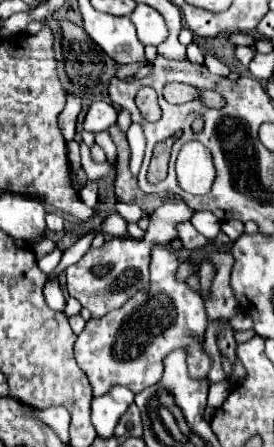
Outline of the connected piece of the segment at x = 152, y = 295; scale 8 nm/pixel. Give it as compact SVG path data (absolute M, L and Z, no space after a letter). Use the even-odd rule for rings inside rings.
M154 248L150 262L148 290L132 296L122 308L102 318L92 318L78 336L74 352L78 366L86 372L92 396L106 394L112 386L126 386L134 394L158 384L164 372L164 358L178 348L188 352L188 376L202 380L212 370L212 356L204 350L208 316L204 300L184 280L176 278L180 258L172 248Z

